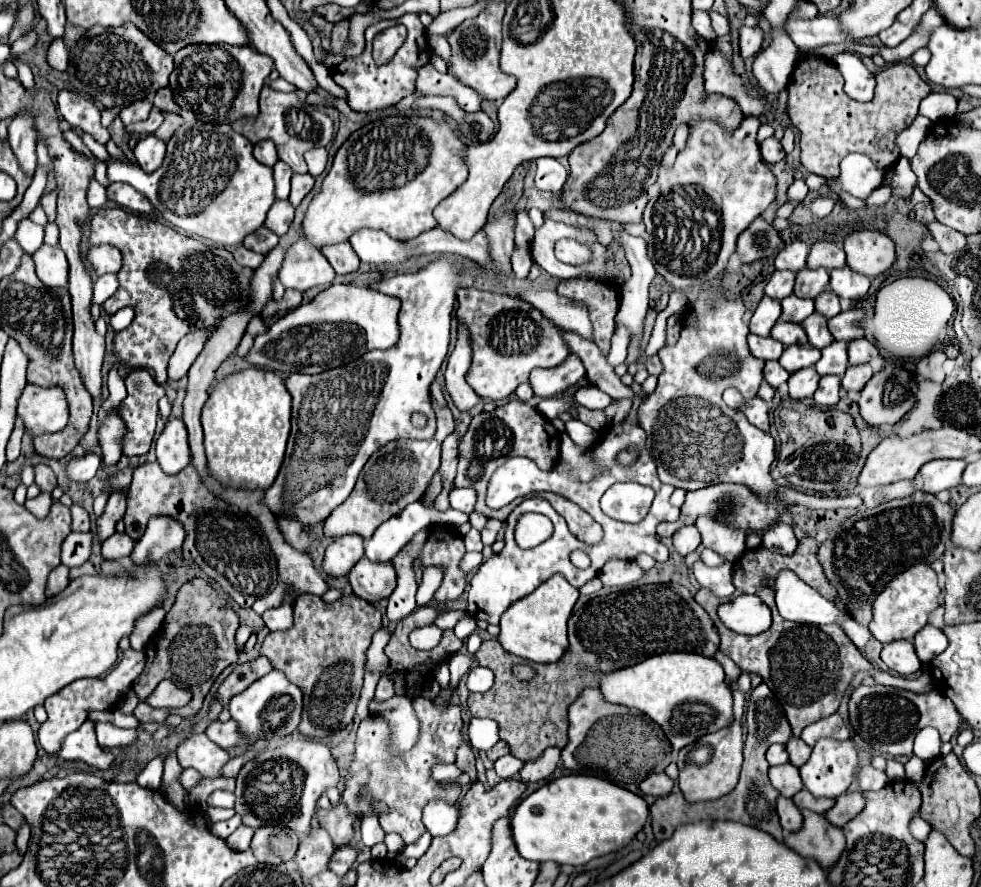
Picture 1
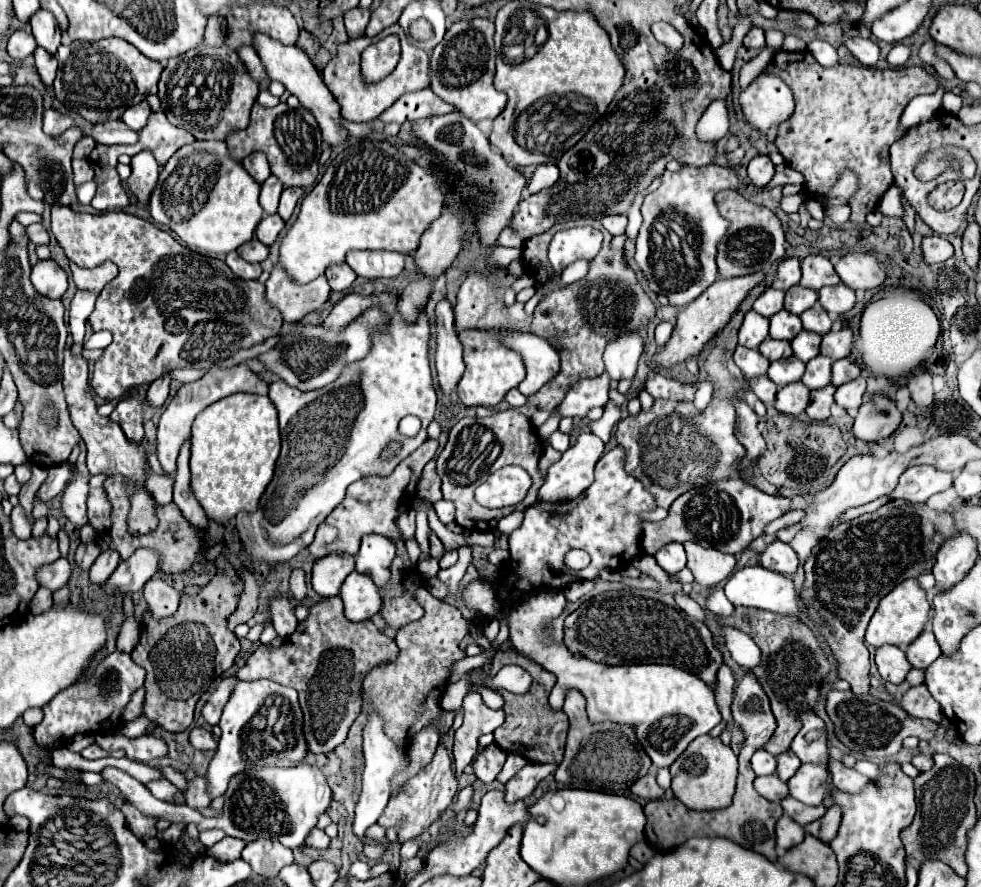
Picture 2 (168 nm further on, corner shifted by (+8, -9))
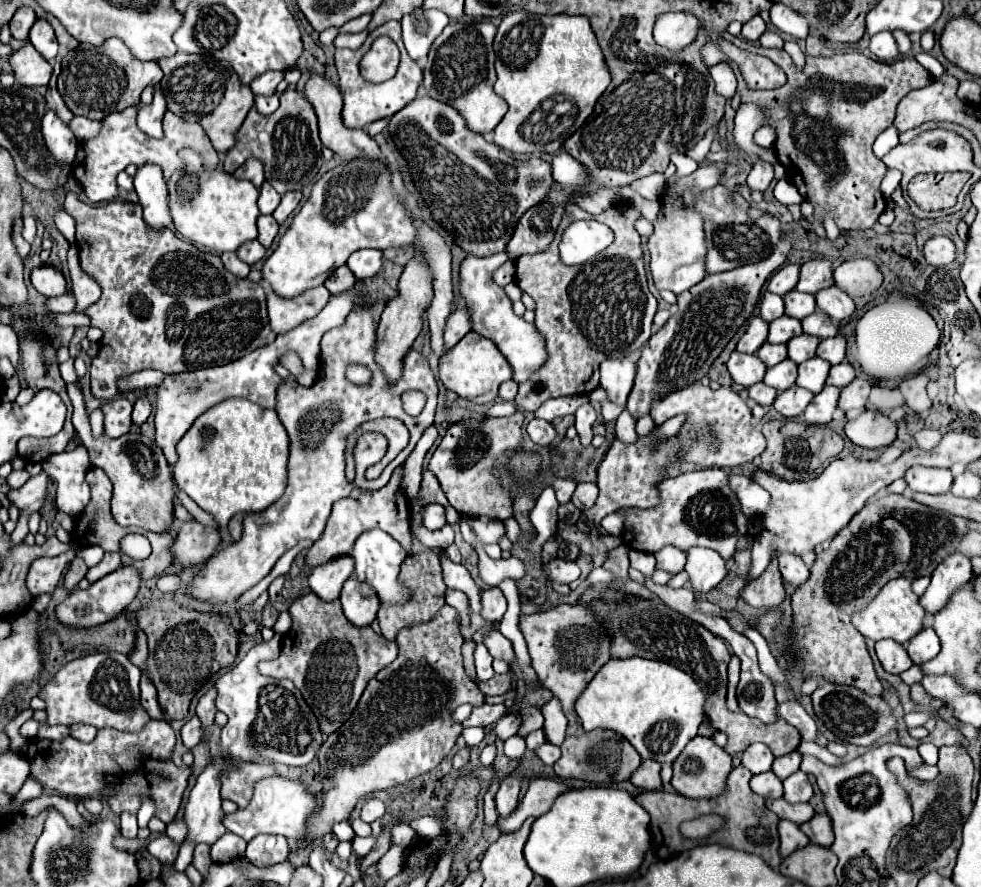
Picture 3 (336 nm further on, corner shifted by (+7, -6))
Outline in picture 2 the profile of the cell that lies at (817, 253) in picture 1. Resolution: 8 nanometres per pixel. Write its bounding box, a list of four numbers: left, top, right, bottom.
[802,256,840,290]

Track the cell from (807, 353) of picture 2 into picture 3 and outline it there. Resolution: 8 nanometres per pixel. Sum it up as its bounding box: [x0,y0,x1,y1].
[787,335,819,363]

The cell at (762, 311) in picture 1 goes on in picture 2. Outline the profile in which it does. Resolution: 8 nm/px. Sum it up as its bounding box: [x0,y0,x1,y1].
[738,310,768,348]

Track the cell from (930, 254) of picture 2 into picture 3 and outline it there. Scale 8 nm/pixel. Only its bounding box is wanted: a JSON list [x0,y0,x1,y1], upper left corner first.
[923,237,955,267]

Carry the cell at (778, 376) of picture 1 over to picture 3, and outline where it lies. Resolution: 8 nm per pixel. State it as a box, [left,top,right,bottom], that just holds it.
[749,383,777,407]

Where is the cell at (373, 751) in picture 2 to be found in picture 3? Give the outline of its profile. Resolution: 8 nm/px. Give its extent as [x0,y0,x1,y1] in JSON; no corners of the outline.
[361,797,385,823]

